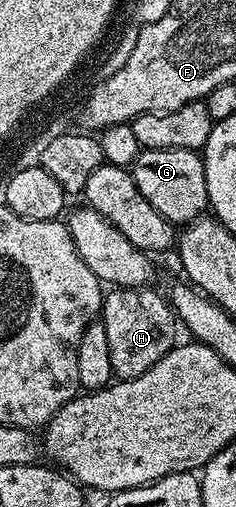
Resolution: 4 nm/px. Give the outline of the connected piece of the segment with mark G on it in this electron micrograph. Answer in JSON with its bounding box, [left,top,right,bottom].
[131,148,209,226]

